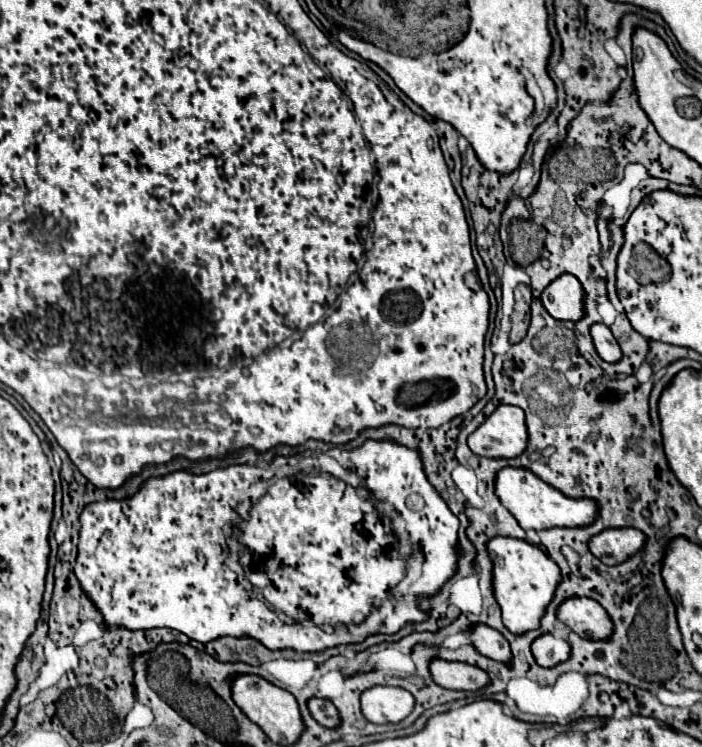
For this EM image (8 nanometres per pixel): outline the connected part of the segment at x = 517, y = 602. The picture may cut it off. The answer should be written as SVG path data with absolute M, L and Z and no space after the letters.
M494 536L488 540L488 552L492 558L492 590L502 608L504 626L514 634L538 628L540 616L560 582L560 568L538 546L520 538Z

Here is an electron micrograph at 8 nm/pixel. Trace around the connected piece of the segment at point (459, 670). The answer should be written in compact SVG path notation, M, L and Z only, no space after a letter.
M442 658L430 660L430 676L438 686L450 690L478 690L488 684L488 676L484 670L464 662L448 662Z

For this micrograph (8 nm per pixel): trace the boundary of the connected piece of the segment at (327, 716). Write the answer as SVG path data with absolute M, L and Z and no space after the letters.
M310 698L308 700L308 710L310 710L310 714L312 714L312 718L318 722L318 724L322 724L322 726L326 726L326 728L334 728L334 726L338 726L338 710L336 710L336 706L332 704L332 702L328 702L328 700L324 700L324 698Z

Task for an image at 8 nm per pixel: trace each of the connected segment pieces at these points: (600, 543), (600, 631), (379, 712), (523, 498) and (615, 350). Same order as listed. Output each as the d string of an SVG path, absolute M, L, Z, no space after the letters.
M608 528L590 538L590 552L604 564L614 566L624 562L632 552L644 546L644 534L636 528Z
M580 596L566 598L558 606L556 616L560 622L564 622L570 630L574 630L582 638L598 640L612 632L612 622L608 620L608 614L592 598L580 598Z
M372 686L360 696L362 714L374 724L400 722L414 708L414 696L396 686Z
M506 466L498 470L494 480L494 492L502 506L518 520L524 530L548 530L554 526L586 526L596 518L596 502L594 500L572 500L566 498L556 488L548 486L528 468Z
M592 324L590 326L590 336L592 336L592 342L594 342L602 360L606 360L606 362L620 360L620 356L622 356L620 346L614 340L614 336L612 336L612 332L606 324Z

